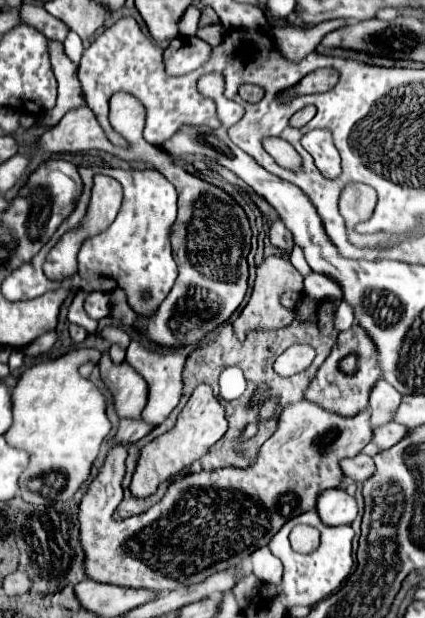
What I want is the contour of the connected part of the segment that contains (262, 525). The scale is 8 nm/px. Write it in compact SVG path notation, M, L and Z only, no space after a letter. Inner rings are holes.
M309 400L289 404L287 408L283 408L275 434L261 446L253 466L219 468L177 478L169 484L165 496L155 506L127 520L113 520L113 514L123 499L121 483L126 472L127 458L127 444L115 444L109 450L99 476L89 484L89 490L79 506L79 536L85 550L87 574L95 582L129 588L149 588L163 594L175 590L177 586L203 582L211 574L225 568L233 568L247 560L257 548L263 548L285 522L313 510L317 504L317 496L323 490L339 486L343 478L339 462L343 458L357 456L365 448L365 444L371 442L371 438L373 430L369 426L367 412L359 412L357 416L339 416Z

